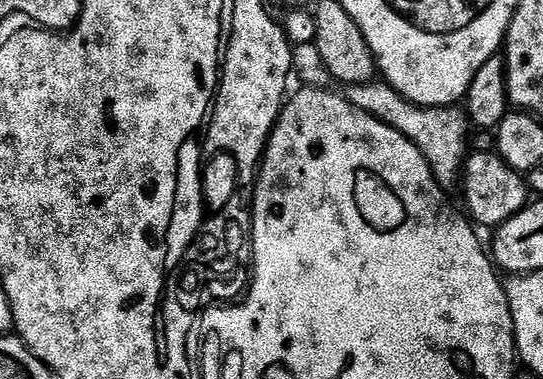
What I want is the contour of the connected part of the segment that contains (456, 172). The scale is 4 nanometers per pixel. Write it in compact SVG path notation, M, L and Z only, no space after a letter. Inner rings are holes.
M387 82L353 84L347 89L346 95L351 104L366 110L366 114L378 118L386 126L398 130L410 142L414 142L414 146L422 150L441 188L451 190L455 184L457 187L462 176L464 161L470 152L470 147L468 148L470 121L461 109L459 112L459 107L422 108L419 104L407 100Z

